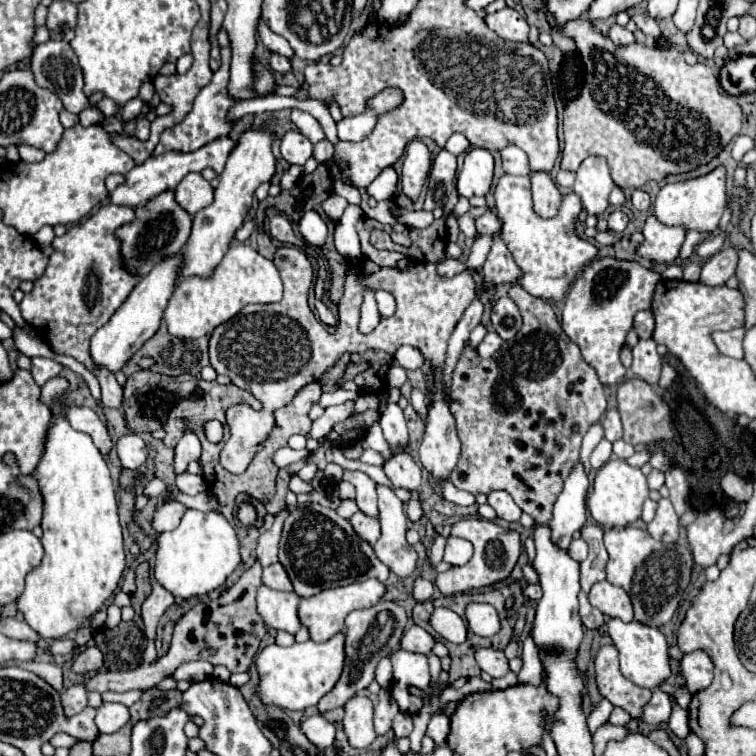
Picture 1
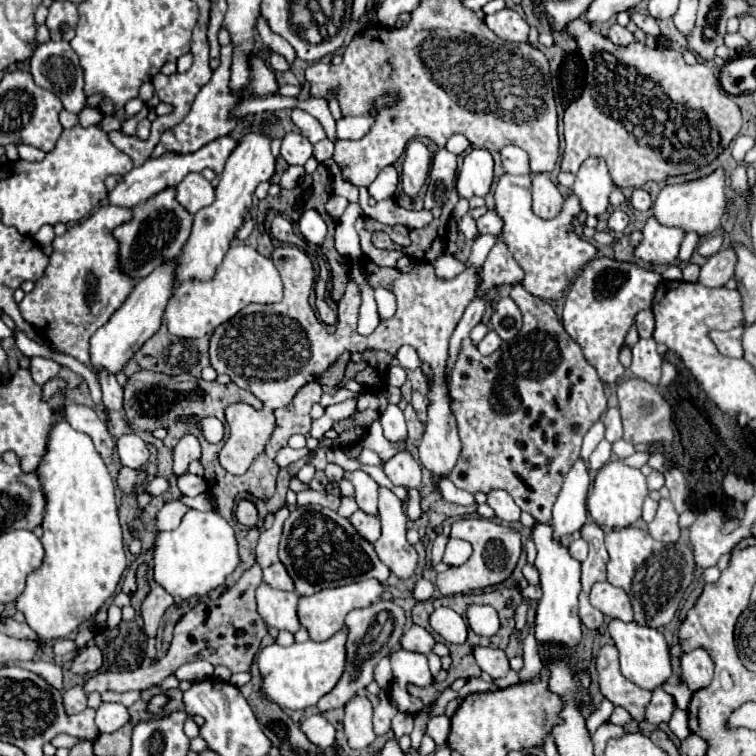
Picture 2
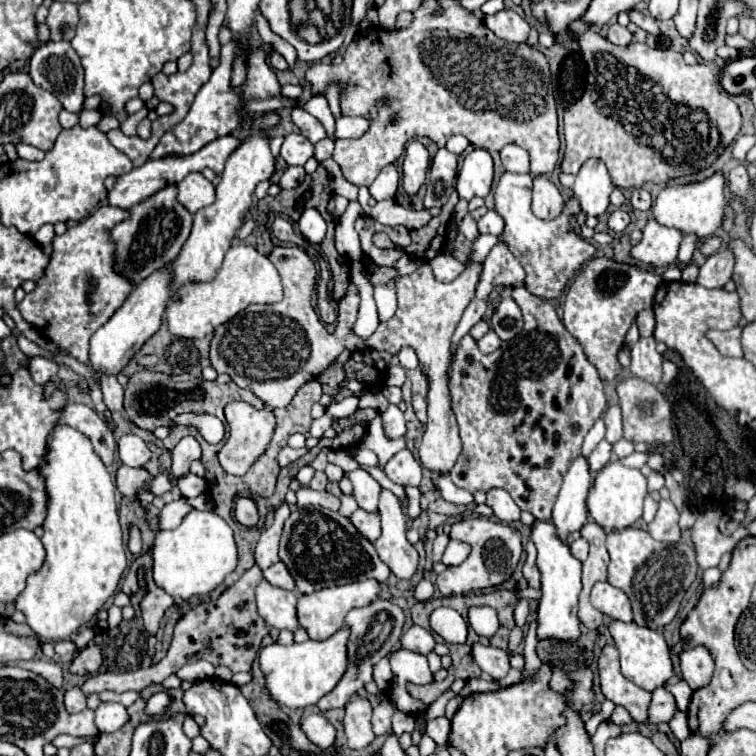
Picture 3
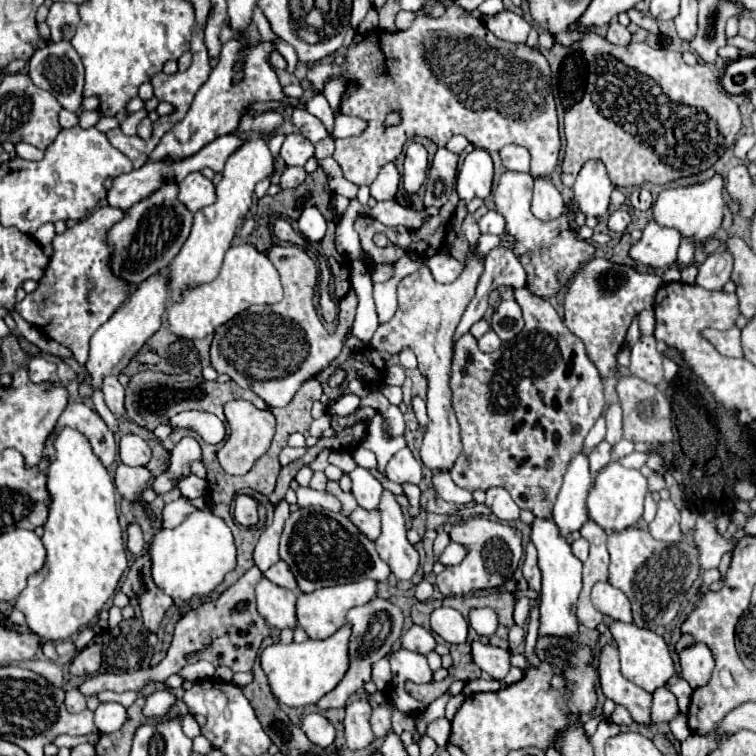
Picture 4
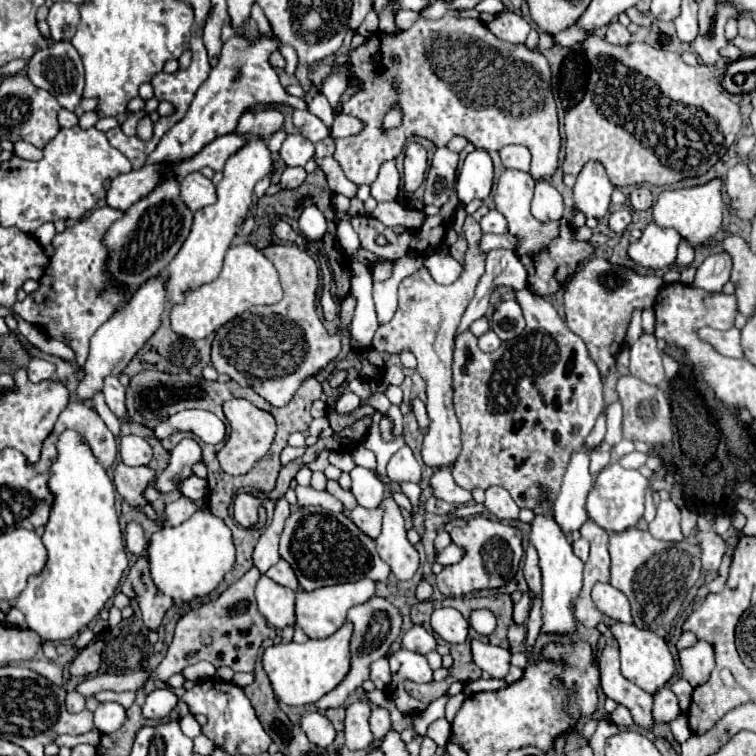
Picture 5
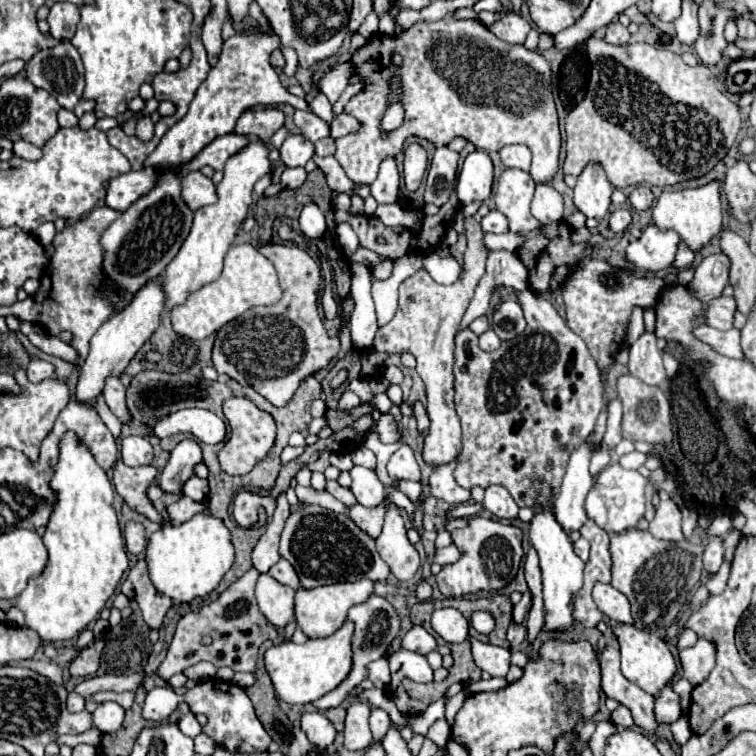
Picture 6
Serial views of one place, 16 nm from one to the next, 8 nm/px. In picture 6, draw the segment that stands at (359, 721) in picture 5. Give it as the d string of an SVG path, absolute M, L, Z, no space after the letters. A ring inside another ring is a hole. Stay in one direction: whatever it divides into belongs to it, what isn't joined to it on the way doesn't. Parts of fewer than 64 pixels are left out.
M352 700L346 710L346 728L344 728L344 746L348 750L366 750L374 740L368 728L370 704L364 700Z

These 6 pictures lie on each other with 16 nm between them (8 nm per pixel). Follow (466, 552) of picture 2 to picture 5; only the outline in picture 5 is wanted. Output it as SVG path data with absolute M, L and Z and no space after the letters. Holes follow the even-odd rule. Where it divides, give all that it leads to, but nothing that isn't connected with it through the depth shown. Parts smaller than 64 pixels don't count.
M450 544L450 546L446 546L440 554L438 554L438 562L440 564L444 564L444 566L448 566L448 564L456 564L456 562L460 562L464 558L464 548L460 548L458 544Z

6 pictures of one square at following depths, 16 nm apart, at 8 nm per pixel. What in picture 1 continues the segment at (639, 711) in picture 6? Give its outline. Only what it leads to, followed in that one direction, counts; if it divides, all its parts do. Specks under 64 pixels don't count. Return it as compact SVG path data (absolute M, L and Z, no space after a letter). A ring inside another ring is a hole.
M602 646L594 658L598 692L614 706L624 708L632 718L640 718L642 706L650 700L652 690L632 684L620 674L618 652L614 646Z

